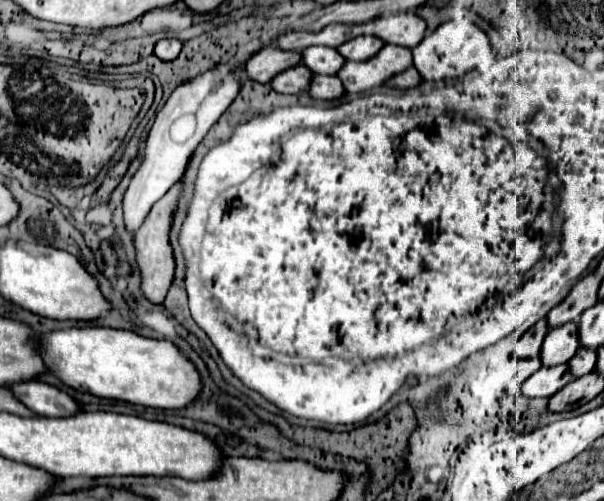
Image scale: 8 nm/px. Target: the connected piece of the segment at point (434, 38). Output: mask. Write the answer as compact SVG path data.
M454 20L438 26L416 48L412 48L416 70L424 80L434 80L434 82L464 76L466 72L474 70L488 52L490 52L490 40L478 26L474 26L472 22L454 22Z

